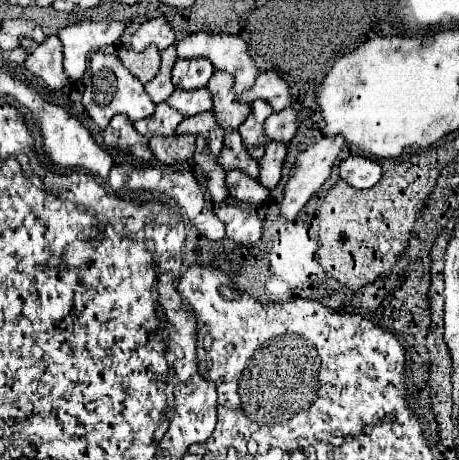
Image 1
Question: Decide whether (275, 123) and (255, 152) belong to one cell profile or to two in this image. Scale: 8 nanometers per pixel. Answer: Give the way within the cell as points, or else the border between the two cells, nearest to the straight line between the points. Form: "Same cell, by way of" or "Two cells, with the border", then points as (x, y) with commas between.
Two cells, with the border (269, 141), (269, 138), (264, 134), (263, 125), (266, 121), (266, 118), (268, 118), (268, 116), (270, 116), (270, 114), (273, 113)

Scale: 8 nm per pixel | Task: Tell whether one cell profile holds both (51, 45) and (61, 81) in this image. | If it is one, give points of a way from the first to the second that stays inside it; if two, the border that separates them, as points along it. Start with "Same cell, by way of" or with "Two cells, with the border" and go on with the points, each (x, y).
Same cell, by way of (47, 66)

